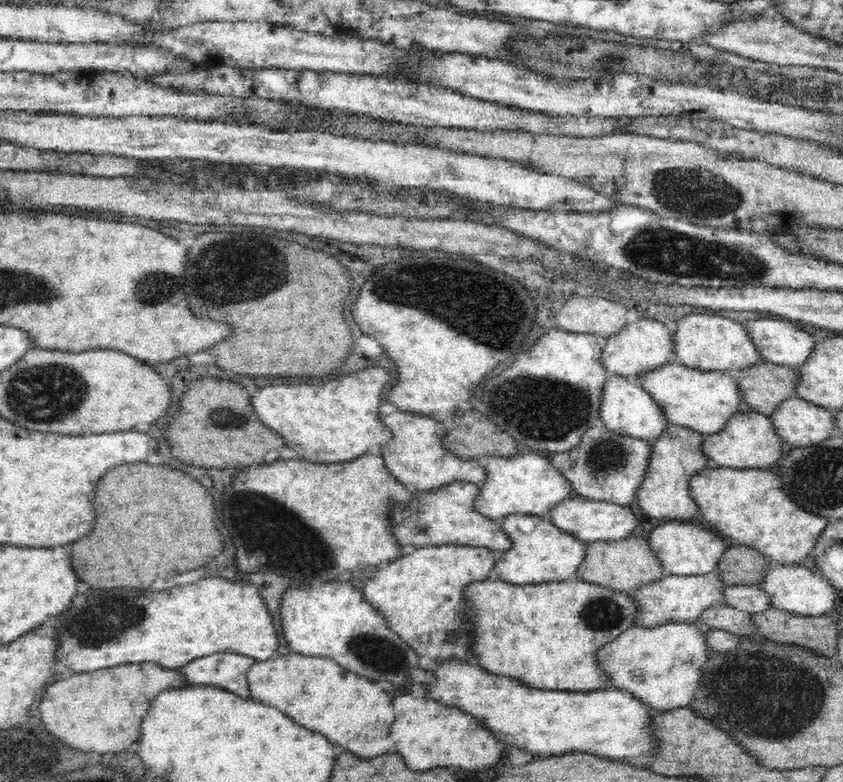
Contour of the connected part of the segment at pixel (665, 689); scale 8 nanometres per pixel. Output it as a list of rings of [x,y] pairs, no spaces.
[[[672,623],[654,628],[632,626],[602,646],[596,652],[596,660],[614,688],[632,694],[650,709],[672,710],[688,707],[692,702],[709,655],[704,633],[694,623]]]

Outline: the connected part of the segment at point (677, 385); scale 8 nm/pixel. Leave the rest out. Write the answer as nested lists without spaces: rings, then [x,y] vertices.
[[[671,361],[655,370],[641,373],[634,380],[652,396],[656,406],[664,413],[668,424],[687,426],[707,436],[720,432],[730,416],[739,411],[742,399],[736,380],[738,374],[738,371],[733,372],[730,369],[700,371]]]

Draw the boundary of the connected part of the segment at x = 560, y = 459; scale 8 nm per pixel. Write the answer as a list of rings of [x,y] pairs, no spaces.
[[[603,425],[587,430],[574,450],[554,454],[551,463],[564,475],[574,497],[626,506],[634,501],[636,490],[644,480],[650,451],[651,445],[646,440],[612,433]]]

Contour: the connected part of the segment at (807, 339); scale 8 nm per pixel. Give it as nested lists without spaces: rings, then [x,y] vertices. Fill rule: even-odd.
[[[754,320],[745,328],[766,363],[798,368],[815,346],[813,336],[784,320]]]

